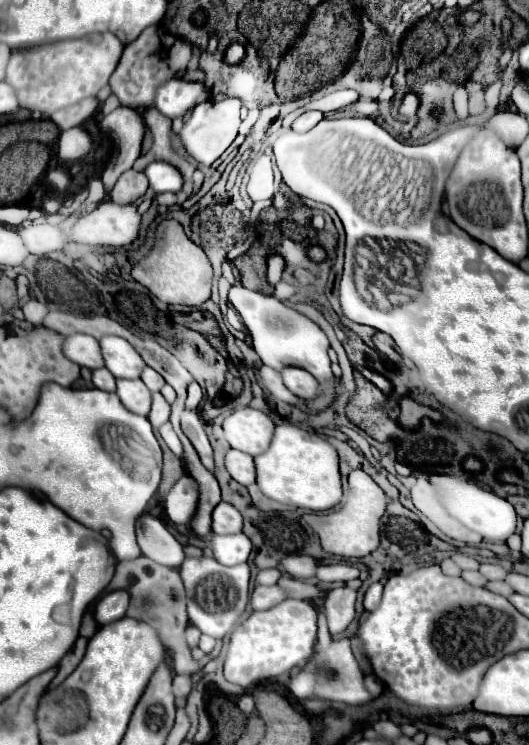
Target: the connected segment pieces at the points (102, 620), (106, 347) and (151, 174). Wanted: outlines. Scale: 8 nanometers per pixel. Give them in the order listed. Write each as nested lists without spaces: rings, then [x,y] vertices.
[[[124,590],[108,592],[106,596],[102,596],[102,598],[96,602],[94,620],[96,620],[100,626],[110,624],[110,622],[114,622],[114,620],[124,618],[126,608],[128,608],[128,592],[124,592]]]
[[[104,336],[100,338],[100,348],[104,356],[104,366],[116,378],[140,378],[142,368],[146,366],[140,354],[118,336]]]
[[[152,162],[146,166],[144,174],[150,180],[150,188],[160,192],[178,192],[182,188],[182,174],[170,162]]]

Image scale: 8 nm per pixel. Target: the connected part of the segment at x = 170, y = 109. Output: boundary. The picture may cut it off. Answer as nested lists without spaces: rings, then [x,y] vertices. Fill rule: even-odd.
[[[182,78],[166,80],[166,84],[156,88],[154,106],[170,118],[176,114],[186,114],[190,108],[198,104],[198,94],[202,90],[200,82],[186,82]]]

